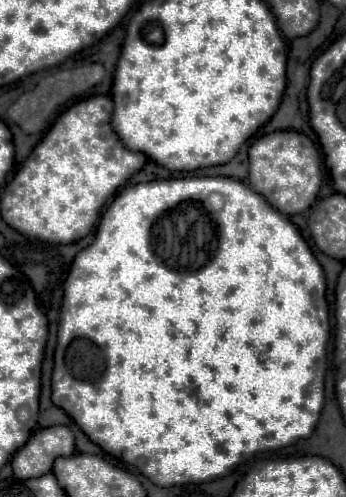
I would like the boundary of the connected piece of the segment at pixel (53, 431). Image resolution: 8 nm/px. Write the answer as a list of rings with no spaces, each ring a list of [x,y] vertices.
[[[50,426],[34,432],[30,440],[14,454],[12,458],[12,470],[16,478],[38,478],[40,474],[46,474],[52,470],[52,462],[58,456],[72,456],[74,454],[74,434],[68,426]]]

